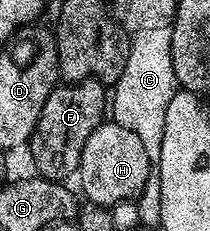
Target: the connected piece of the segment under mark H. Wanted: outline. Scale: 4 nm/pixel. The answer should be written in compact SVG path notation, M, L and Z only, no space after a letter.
M105 121L94 129L94 133L90 133L90 141L86 141L82 149L78 180L87 202L111 208L115 203L139 197L153 173L154 161L146 157L146 148L138 133L130 133L130 129L114 121Z

